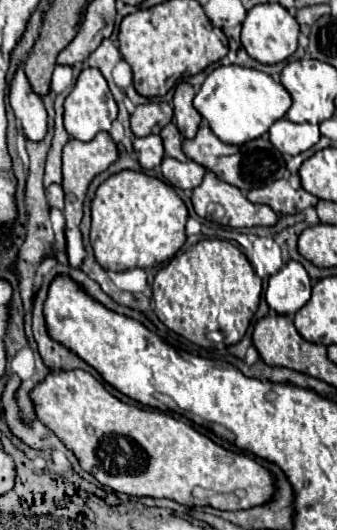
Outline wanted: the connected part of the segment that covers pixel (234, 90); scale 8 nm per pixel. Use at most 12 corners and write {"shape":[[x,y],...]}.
{"shape":[[214,69],[194,97],[222,143],[266,135],[290,109],[282,83]]}

